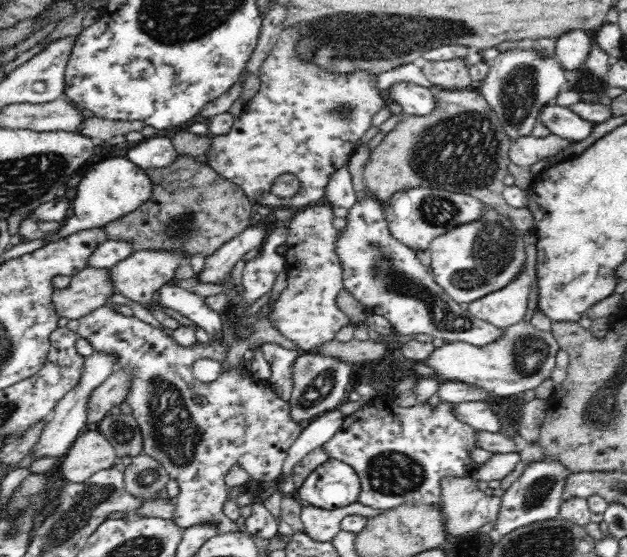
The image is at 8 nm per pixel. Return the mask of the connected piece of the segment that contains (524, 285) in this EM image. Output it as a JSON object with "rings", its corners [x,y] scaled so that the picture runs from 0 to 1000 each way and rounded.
{"rings":[[[837,485],[809,517],[793,521],[748,546],[746,560],[789,589],[809,589],[836,576],[844,560],[844,531],[853,499],[842,499]]]}

